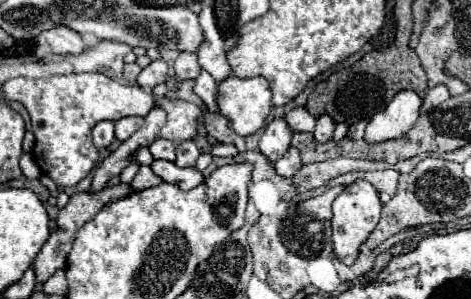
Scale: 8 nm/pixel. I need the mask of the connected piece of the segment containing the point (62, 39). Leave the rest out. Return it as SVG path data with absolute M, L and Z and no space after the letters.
M61 24L53 26L51 30L43 30L35 40L39 46L49 46L53 54L79 54L85 48L81 36Z

